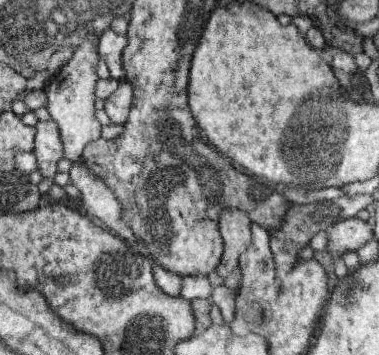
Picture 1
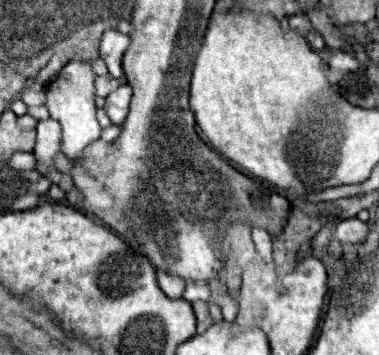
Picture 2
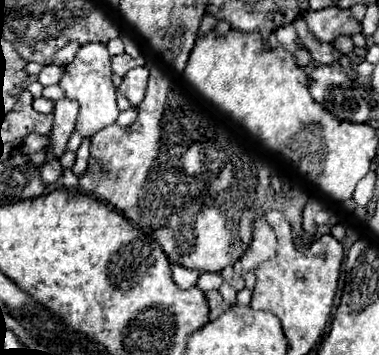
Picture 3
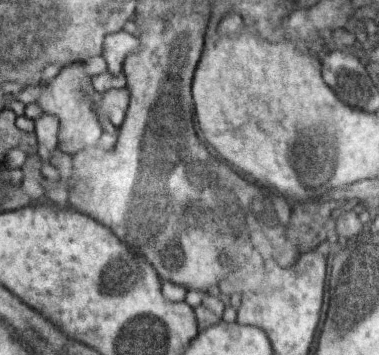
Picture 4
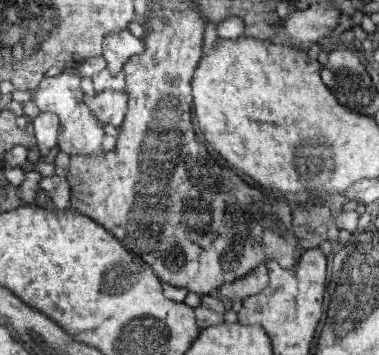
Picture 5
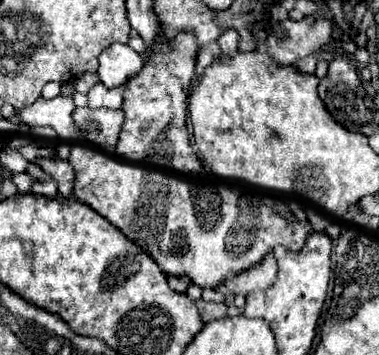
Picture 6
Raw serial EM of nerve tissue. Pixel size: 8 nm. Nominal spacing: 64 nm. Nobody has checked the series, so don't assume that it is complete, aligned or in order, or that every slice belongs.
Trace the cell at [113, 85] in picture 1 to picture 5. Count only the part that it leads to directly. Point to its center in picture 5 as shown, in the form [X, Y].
[103, 81]

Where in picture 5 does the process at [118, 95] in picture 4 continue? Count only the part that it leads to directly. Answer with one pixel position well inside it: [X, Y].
[111, 106]

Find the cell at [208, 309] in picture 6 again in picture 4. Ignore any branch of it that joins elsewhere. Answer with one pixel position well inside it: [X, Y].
[206, 319]

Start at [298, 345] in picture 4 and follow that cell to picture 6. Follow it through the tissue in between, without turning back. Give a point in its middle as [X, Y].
[294, 303]

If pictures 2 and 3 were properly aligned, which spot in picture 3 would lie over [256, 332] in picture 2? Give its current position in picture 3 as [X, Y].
[270, 317]

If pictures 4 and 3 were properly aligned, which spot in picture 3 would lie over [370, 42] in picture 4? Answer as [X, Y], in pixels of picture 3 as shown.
[357, 56]

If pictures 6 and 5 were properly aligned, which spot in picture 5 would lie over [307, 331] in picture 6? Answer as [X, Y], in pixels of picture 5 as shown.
[304, 345]

